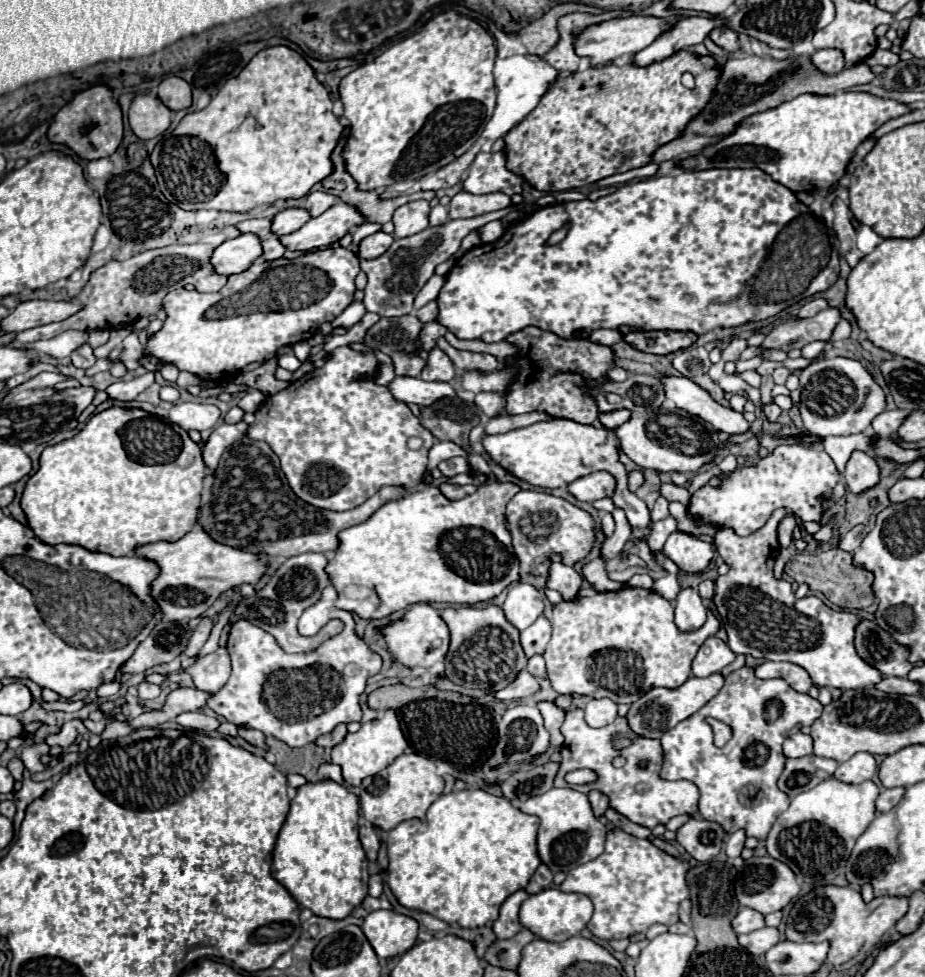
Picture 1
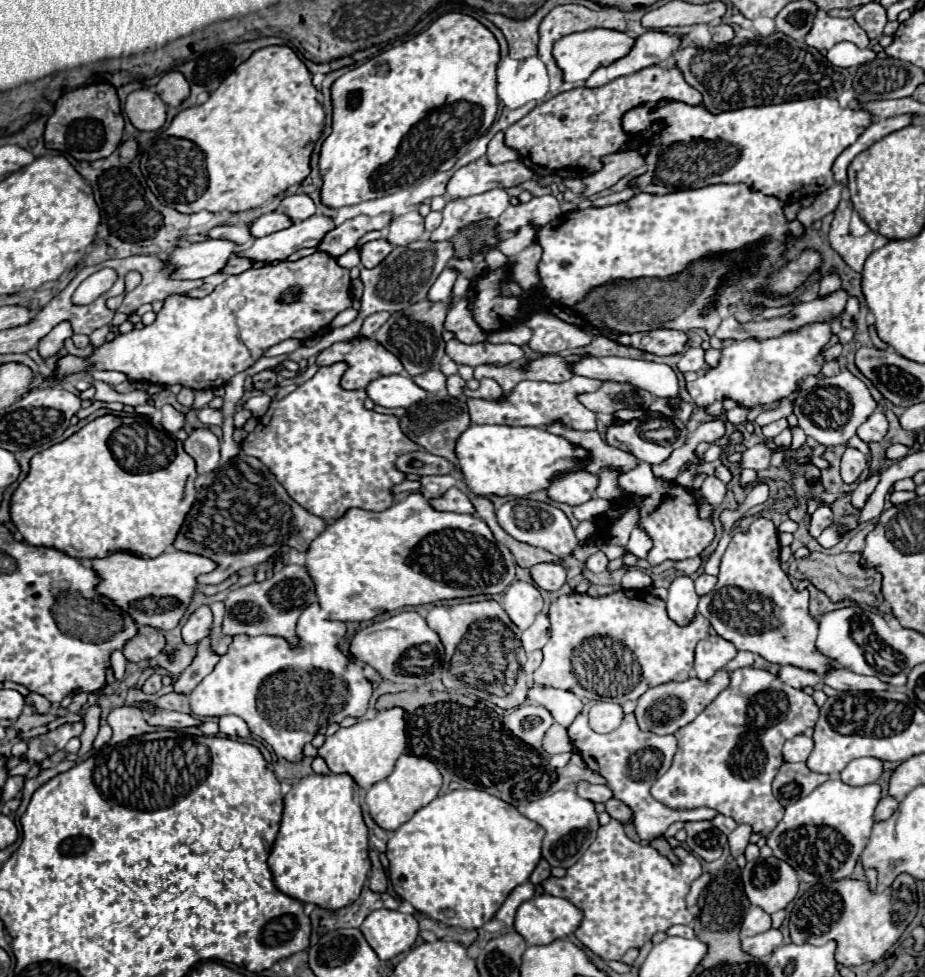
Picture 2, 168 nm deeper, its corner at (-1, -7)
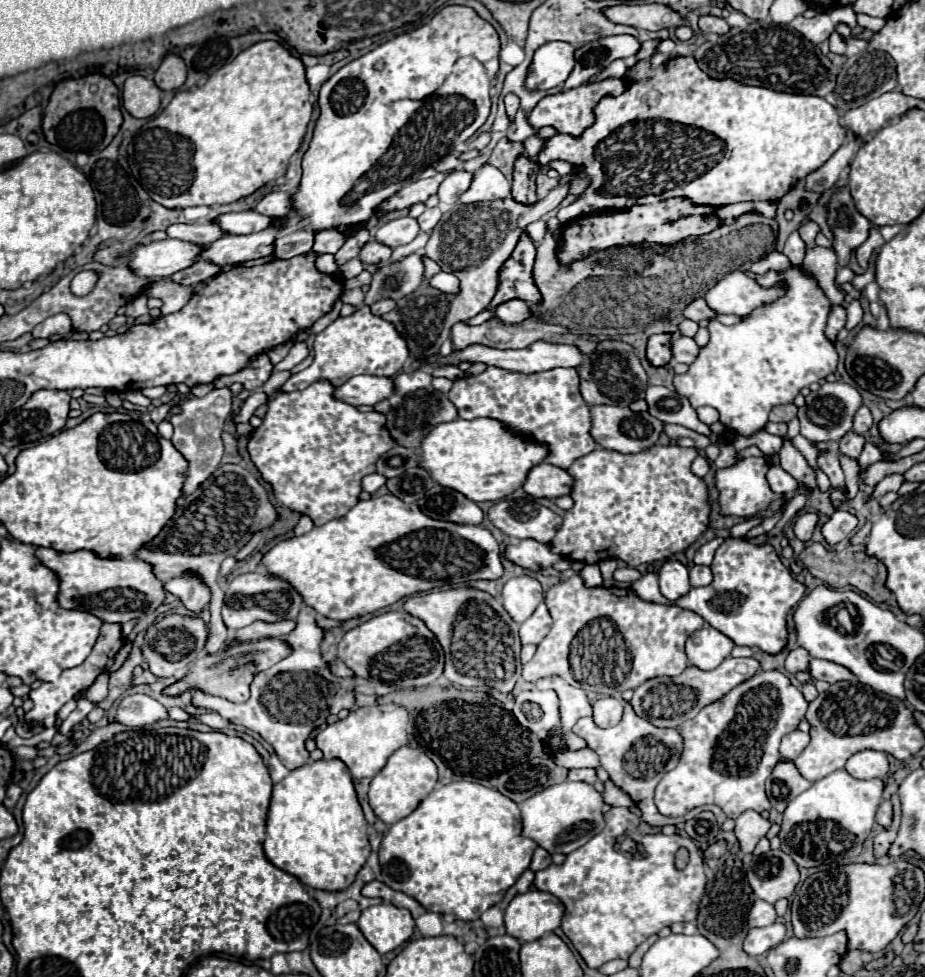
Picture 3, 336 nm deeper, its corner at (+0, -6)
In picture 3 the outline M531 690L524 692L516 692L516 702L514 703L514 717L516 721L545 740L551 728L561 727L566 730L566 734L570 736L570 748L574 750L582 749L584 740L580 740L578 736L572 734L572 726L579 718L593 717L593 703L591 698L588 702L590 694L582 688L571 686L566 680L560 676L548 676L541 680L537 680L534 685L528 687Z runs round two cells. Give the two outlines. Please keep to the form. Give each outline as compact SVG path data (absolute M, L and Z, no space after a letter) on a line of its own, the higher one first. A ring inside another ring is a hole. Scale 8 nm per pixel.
M548 676L541 680L537 680L536 689L554 690L559 698L559 717L561 723L559 727L566 730L566 734L570 736L570 748L574 750L582 749L584 740L580 740L578 736L572 734L572 726L579 718L593 717L593 703L591 698L588 702L590 694L582 688L571 686L566 680L560 676Z
M530 686L531 690L516 692L514 717L516 721L545 740L551 728L561 723L559 717L559 698L554 690L540 690Z

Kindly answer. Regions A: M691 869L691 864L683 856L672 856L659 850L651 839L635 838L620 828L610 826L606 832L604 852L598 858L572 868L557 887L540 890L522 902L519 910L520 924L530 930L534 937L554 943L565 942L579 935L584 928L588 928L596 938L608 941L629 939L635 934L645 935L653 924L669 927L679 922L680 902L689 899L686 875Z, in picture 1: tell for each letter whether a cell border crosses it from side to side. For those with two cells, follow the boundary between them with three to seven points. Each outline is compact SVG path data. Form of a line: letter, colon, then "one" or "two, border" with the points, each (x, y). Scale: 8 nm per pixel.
A: two, border (556, 887), (563, 891), (582, 893), (589, 899), (592, 912), (585, 924), (586, 927)

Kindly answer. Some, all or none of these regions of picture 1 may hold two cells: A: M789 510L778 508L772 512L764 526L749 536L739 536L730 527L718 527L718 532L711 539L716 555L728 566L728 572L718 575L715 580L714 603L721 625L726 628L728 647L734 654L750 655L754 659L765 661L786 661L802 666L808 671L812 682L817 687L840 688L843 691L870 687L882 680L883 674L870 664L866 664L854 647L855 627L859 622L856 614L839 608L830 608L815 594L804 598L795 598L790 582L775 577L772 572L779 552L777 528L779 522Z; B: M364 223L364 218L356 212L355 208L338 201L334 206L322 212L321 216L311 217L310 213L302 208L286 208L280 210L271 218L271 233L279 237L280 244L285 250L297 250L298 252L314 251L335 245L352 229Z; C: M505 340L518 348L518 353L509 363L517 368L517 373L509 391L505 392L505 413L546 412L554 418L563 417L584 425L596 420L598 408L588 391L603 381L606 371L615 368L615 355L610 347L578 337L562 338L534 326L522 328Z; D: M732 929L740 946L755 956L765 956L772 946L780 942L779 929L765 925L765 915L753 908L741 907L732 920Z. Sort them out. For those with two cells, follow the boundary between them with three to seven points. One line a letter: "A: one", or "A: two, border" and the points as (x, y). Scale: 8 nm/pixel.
A: one
B: two, border (310, 216), (296, 230), (282, 234), (279, 237)
C: one
D: two, border (765, 925), (751, 931), (737, 935)

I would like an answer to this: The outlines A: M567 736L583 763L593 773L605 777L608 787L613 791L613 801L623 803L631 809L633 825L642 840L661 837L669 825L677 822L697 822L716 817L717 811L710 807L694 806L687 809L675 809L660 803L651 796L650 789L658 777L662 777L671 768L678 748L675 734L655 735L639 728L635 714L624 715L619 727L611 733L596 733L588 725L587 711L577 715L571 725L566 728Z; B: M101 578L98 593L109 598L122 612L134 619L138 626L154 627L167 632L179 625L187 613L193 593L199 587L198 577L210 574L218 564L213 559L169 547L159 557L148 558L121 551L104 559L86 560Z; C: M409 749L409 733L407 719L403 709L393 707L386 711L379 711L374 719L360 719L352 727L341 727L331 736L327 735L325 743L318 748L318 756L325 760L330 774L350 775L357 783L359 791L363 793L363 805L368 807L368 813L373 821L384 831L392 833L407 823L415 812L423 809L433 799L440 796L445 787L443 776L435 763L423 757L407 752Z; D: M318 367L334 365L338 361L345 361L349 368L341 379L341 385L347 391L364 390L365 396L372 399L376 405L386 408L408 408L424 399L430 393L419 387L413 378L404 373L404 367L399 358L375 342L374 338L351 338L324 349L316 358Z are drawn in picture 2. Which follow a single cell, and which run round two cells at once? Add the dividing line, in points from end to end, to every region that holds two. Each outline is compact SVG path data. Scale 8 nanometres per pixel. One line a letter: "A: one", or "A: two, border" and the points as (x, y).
A: one
B: one
C: two, border (407, 752), (394, 763), (391, 772), (385, 778), (373, 783), (363, 791)
D: two, border (403, 373), (386, 374), (376, 378), (363, 389)

